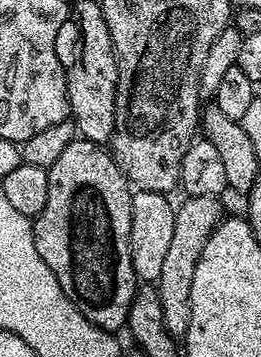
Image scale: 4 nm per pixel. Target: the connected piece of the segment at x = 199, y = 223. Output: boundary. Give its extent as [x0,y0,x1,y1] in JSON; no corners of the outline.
[155,197,223,339]

